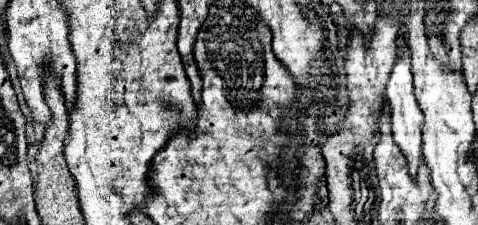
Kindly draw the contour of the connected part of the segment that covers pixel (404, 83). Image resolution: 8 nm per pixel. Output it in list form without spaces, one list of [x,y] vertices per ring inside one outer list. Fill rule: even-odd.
[[[406,35],[400,37],[400,53],[398,53],[398,59],[396,59],[394,67],[392,67],[390,81],[386,85],[386,97],[388,97],[388,105],[390,105],[390,121],[392,121],[394,141],[402,149],[406,161],[408,161],[410,175],[414,177],[418,167],[420,167],[420,163],[422,163],[422,125],[424,125],[424,115],[422,115],[422,109],[418,107],[418,103],[414,99],[412,73],[410,73],[410,49],[406,49]]]

